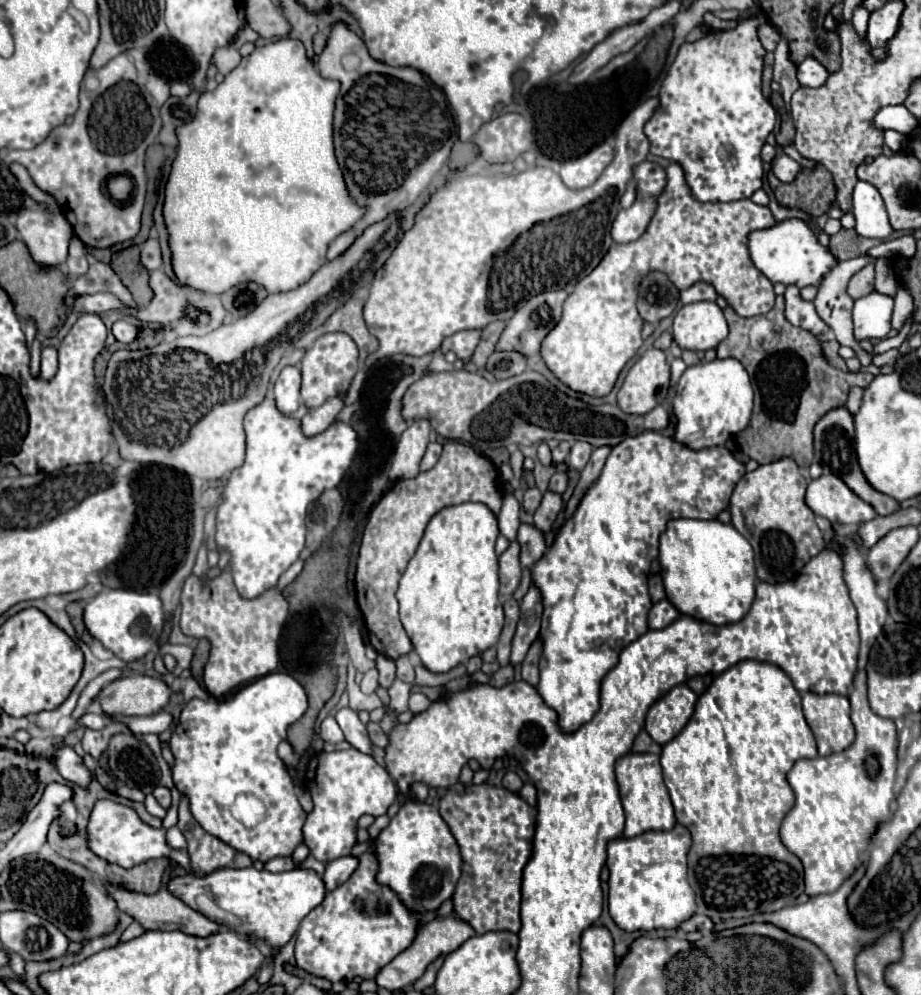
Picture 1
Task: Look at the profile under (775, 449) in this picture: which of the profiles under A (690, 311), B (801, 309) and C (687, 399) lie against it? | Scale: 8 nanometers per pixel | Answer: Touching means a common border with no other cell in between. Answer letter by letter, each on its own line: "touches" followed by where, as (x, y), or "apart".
A: touches (727, 334)
B: touches (801, 327)
C: touches (746, 372)

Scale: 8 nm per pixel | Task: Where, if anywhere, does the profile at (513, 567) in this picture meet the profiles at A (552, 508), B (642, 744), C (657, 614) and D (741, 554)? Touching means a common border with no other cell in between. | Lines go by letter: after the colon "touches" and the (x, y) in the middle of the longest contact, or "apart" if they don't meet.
A: apart
B: apart
C: apart
D: apart

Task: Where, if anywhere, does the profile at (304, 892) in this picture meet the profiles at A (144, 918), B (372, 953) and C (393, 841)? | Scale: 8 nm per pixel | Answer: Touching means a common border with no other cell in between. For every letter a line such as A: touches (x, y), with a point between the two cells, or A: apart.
A: touches (194, 909)
B: touches (309, 912)
C: apart

